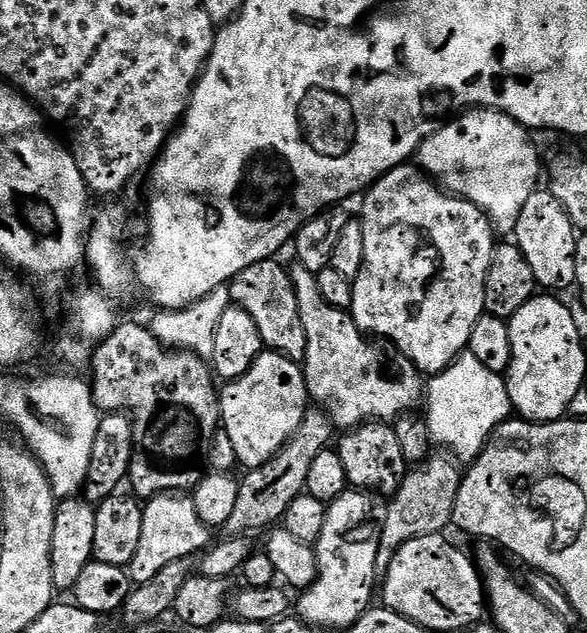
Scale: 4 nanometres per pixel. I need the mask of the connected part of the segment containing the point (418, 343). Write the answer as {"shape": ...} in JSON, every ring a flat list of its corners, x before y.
{"shape":[[425,181,402,182,399,186,388,187,386,191,374,188,361,199,363,202,360,221,364,232,364,264,362,265,361,275,353,279,354,299,350,305,349,313,352,315,354,323,359,330,367,335,379,334,380,337,387,338,390,342,395,342,398,345,399,352,410,361,407,363,413,364,423,375,433,376,449,369,456,359,463,354,470,345,472,328,476,328,478,321,487,313,486,285,488,284,490,269,494,263,494,252,496,249,494,238,496,239,496,231,494,225,490,223,490,218,476,204,472,204,466,198,455,196,439,188,433,181]]}

